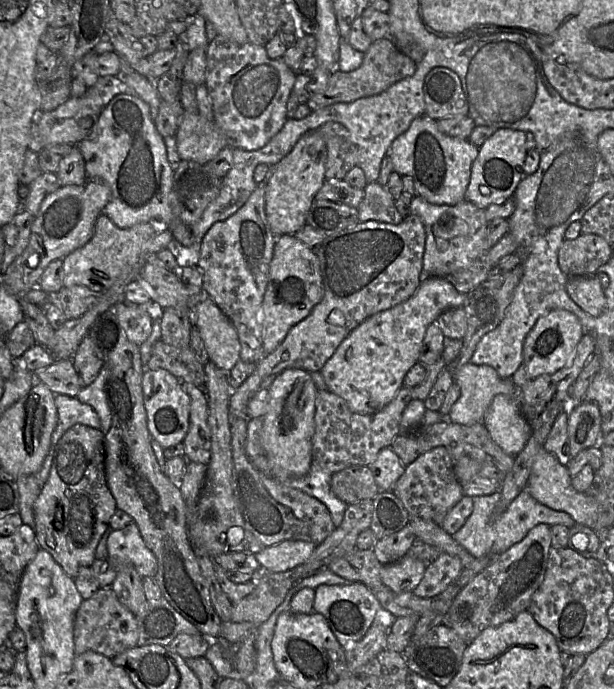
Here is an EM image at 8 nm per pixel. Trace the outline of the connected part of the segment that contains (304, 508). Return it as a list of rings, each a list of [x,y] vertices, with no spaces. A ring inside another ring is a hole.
[[[248,417],[231,418],[233,456],[232,490],[246,528],[264,547],[284,540],[302,540],[320,545],[336,528],[328,508],[305,492],[287,486],[259,471],[246,452]]]

